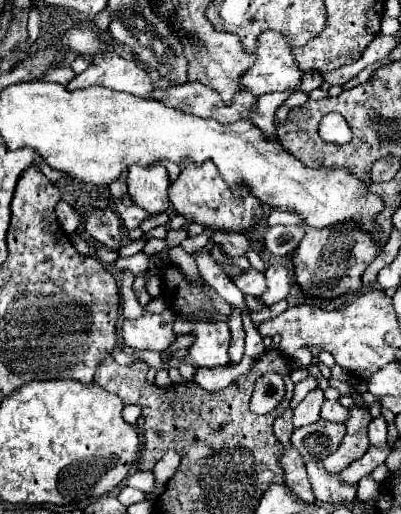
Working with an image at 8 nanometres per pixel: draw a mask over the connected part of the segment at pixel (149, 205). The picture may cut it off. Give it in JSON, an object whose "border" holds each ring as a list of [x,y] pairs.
{"border":[[[162,164],[150,168],[132,166],[128,172],[128,194],[134,204],[144,208],[148,214],[160,214],[170,208],[168,186],[168,170]]]}

